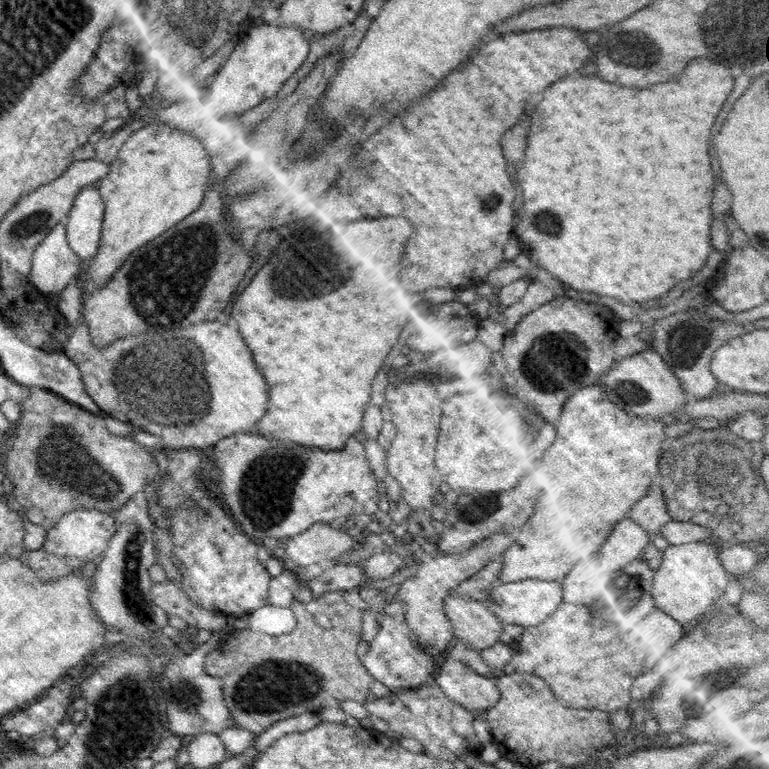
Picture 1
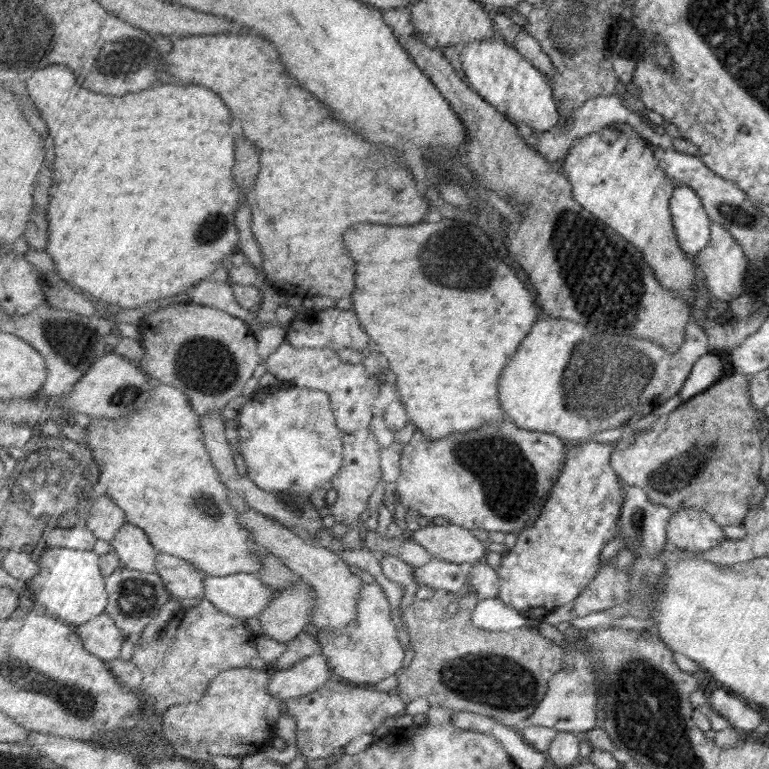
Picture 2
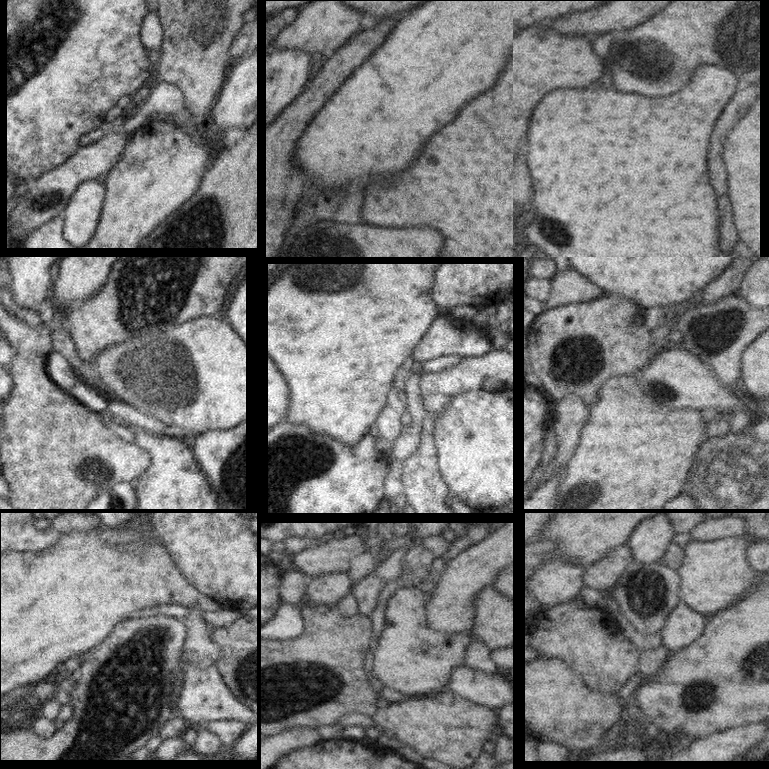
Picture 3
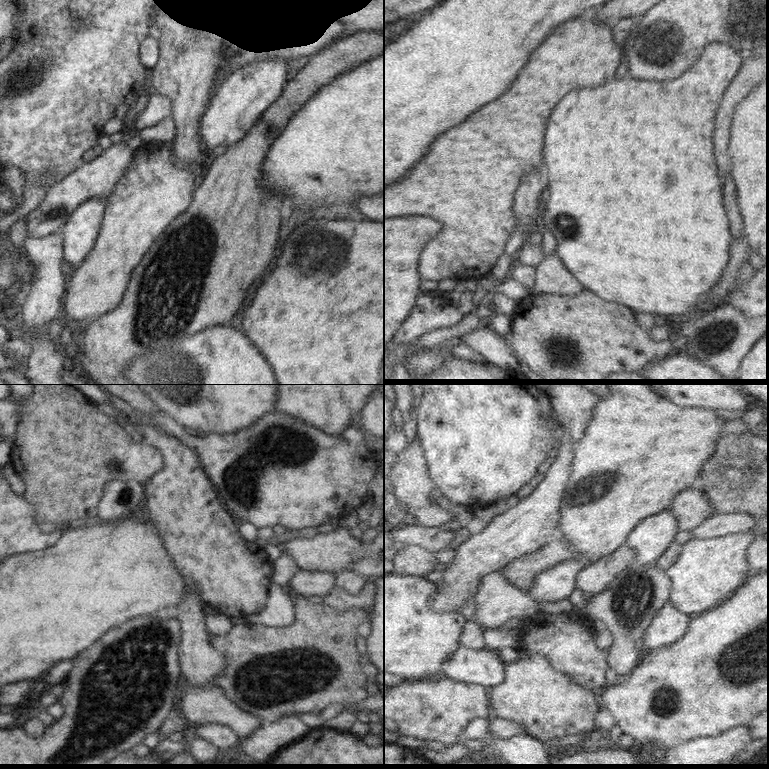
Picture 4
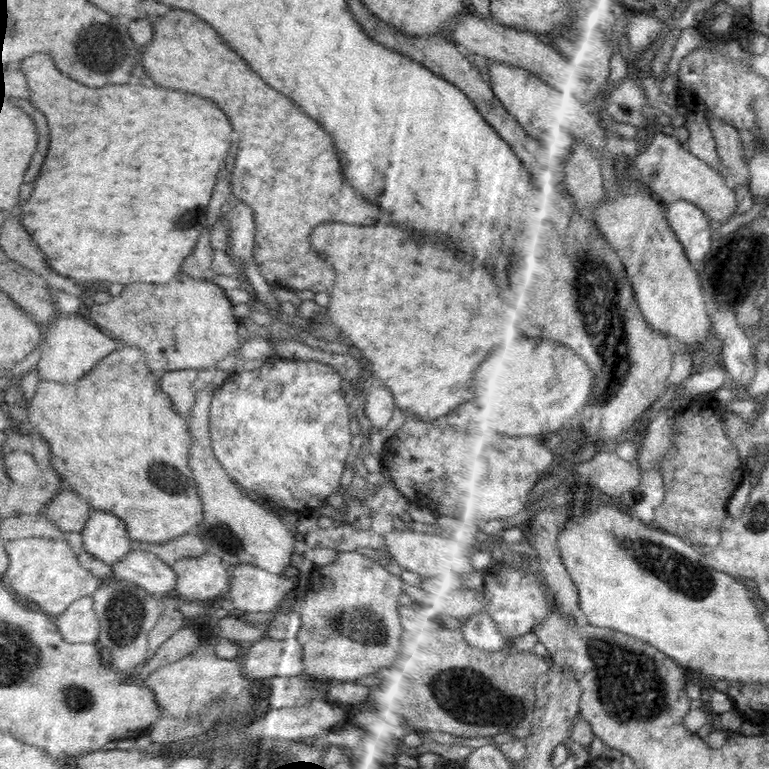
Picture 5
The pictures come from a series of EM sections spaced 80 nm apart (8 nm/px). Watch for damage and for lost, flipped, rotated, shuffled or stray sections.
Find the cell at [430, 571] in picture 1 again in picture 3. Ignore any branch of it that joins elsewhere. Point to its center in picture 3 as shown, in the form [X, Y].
[451, 606]

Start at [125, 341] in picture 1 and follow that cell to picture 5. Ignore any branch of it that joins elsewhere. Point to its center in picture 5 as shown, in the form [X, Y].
[529, 387]

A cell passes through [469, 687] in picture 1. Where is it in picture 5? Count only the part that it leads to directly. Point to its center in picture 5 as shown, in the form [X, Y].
[272, 658]

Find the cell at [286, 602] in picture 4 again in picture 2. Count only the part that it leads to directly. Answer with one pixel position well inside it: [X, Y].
[490, 615]

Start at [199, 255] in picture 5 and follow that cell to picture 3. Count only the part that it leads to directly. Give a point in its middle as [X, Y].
[568, 287]

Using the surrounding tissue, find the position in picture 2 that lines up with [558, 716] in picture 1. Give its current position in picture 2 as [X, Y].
[214, 711]

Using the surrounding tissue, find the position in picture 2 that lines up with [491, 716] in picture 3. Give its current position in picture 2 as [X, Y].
[281, 706]

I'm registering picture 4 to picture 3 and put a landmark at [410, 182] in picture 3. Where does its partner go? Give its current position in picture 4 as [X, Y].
[400, 175]

